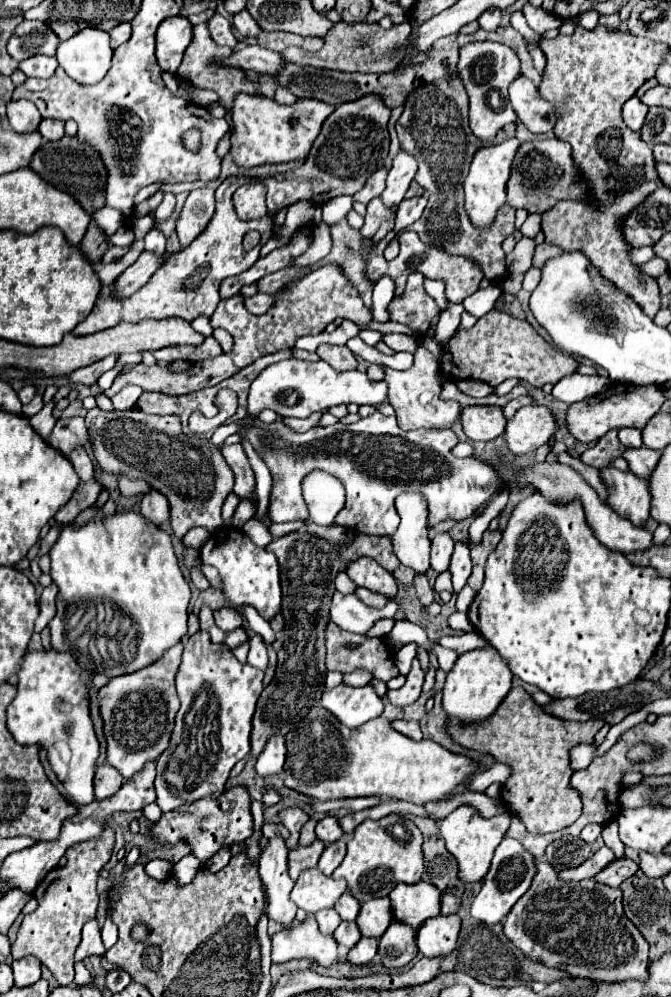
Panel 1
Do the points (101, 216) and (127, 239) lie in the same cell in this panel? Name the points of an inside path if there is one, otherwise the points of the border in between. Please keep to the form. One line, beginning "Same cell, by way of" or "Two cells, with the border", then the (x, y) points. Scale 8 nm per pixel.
Two cells, with the border (113, 246), (113, 244), (110, 241), (111, 237), (115, 233), (117, 233), (118, 229), (127, 224)

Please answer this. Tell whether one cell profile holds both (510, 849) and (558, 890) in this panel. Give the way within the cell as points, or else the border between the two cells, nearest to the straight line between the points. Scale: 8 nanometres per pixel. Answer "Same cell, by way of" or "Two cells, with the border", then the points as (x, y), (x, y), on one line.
Two cells, with the border (503, 922), (512, 910), (512, 907), (515, 907), (515, 904), (523, 898), (524, 893), (531, 887), (532, 879), (536, 876), (535, 859)

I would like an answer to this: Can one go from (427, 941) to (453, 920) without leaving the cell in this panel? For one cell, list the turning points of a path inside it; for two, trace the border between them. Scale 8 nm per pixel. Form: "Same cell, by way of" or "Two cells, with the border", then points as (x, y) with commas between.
Same cell, by way of (431, 939)

